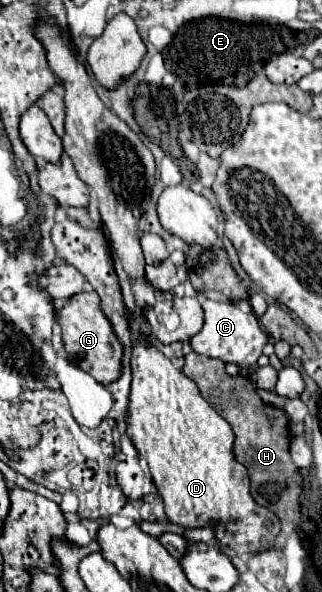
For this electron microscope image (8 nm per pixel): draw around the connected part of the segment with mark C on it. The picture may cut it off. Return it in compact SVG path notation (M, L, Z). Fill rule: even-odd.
M215 297L203 299L201 307L205 311L205 325L191 339L193 351L199 355L221 359L225 363L237 363L239 367L255 365L257 357L261 355L263 345L267 343L267 333L259 327L257 317L253 313L243 313L229 299L215 299Z

